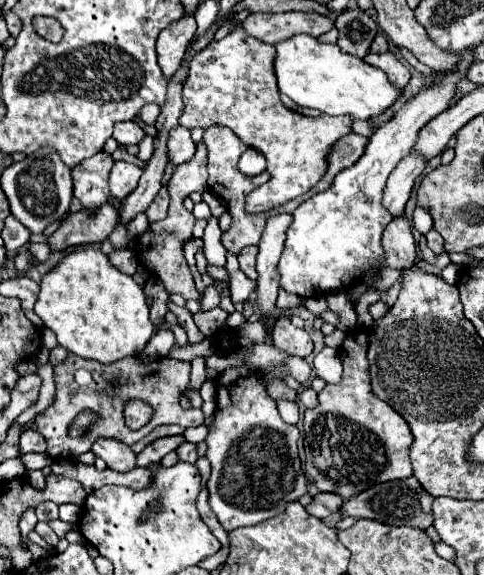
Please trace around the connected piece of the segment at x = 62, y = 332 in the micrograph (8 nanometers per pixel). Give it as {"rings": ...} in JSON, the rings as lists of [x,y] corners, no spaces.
{"rings":[[[95,248],[67,254],[41,278],[35,314],[45,322],[45,328],[55,332],[63,348],[103,364],[141,354],[153,336],[153,322],[141,286],[115,268],[107,254]]]}

